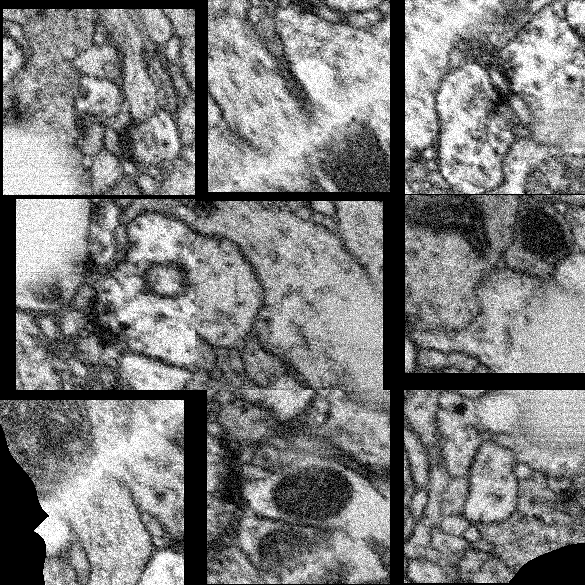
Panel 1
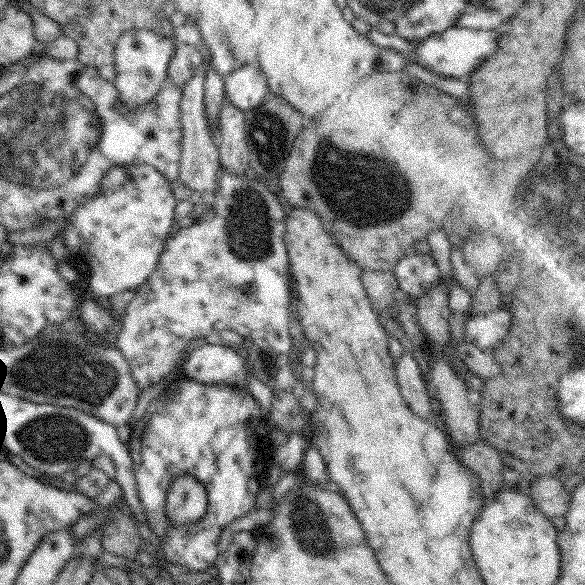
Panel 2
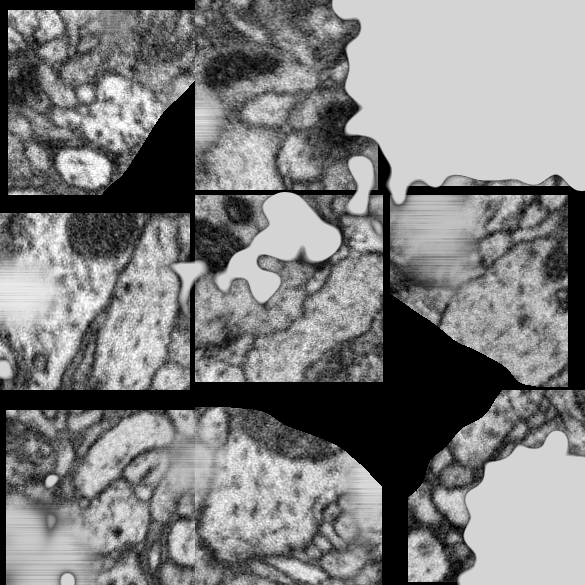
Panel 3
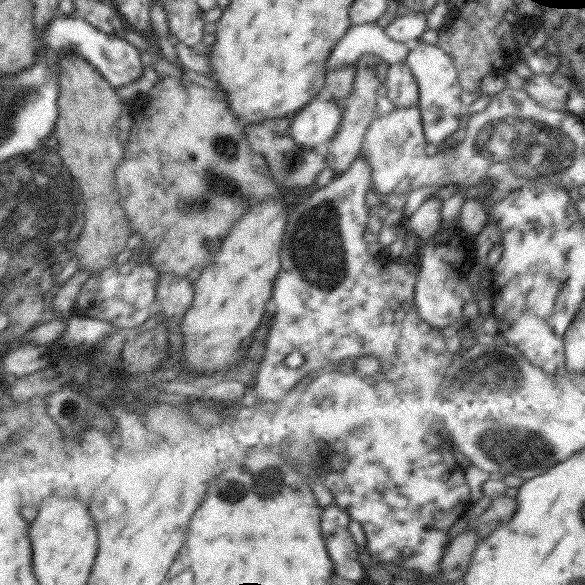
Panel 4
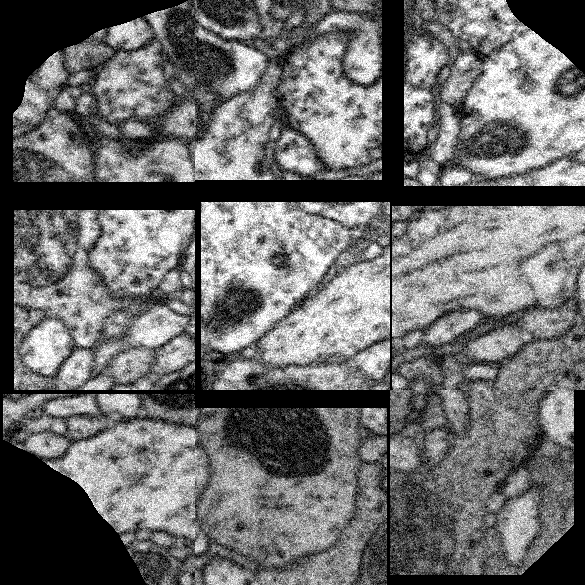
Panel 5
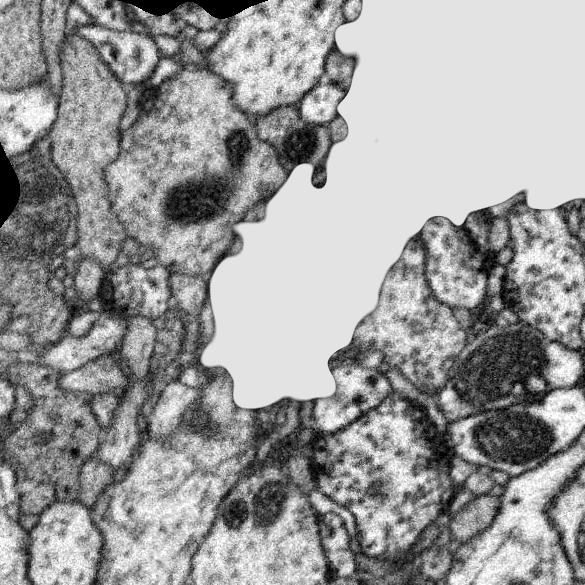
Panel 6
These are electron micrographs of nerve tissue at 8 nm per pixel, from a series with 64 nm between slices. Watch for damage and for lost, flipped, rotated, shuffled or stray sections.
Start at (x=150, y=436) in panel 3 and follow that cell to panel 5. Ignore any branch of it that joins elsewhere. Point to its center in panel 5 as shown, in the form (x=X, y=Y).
(x=44, y=348)

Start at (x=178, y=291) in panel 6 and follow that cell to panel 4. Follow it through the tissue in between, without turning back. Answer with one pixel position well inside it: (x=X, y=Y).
(x=177, y=296)

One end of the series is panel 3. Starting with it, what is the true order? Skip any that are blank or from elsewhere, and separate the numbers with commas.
3, 4, 6, 1, 2, 5

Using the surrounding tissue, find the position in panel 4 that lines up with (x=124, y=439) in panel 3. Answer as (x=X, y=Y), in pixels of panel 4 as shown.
(x=441, y=80)

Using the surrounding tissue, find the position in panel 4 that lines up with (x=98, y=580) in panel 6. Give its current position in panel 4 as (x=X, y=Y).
(x=100, y=568)

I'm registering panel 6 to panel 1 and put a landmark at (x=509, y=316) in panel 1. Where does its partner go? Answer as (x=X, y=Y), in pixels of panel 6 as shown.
(x=250, y=77)

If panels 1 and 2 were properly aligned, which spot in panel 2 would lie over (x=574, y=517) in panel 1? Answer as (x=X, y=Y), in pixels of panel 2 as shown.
(x=58, y=7)

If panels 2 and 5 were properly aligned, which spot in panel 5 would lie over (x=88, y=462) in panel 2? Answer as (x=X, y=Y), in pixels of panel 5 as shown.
(x=266, y=12)

